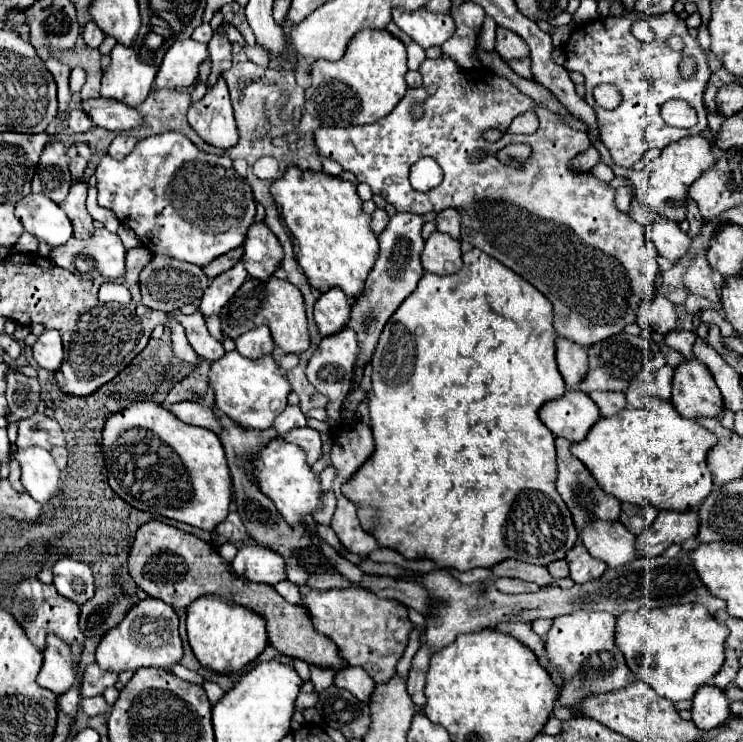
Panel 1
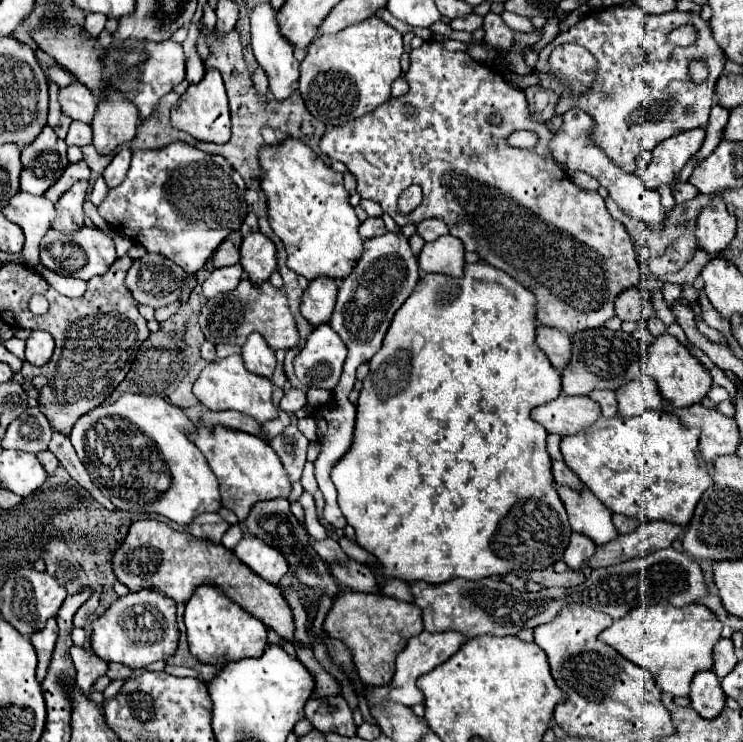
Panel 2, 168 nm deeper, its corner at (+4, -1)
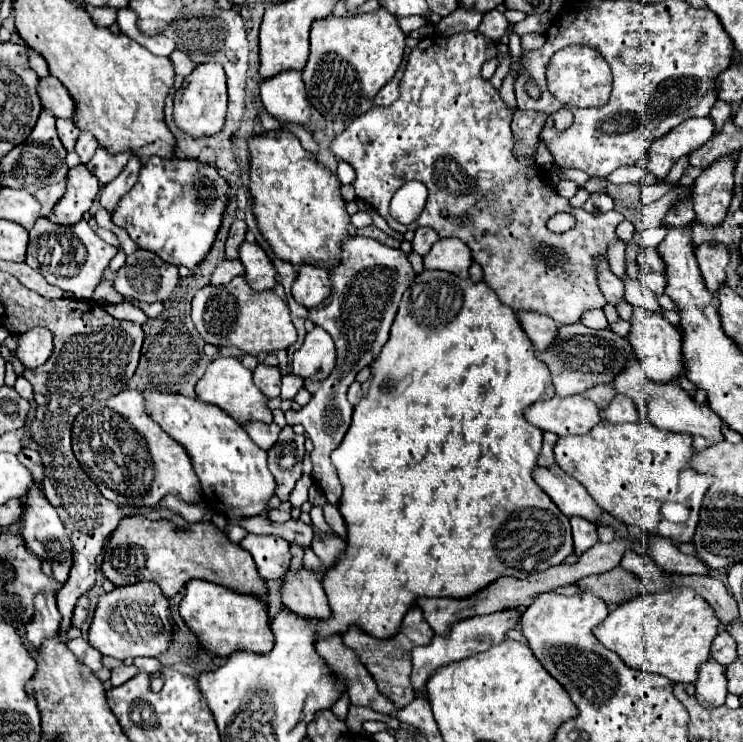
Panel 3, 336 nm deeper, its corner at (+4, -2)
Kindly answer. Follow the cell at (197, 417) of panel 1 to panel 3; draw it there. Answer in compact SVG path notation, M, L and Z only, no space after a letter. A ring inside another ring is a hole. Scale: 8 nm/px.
M250 422L244 426L244 430L250 434L250 438L262 448L262 450L270 450L276 442L278 442L278 434L280 428L272 422L272 424L262 424L262 422Z

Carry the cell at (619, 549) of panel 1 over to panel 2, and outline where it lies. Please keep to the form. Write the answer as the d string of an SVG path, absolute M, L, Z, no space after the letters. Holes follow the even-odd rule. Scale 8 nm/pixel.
M556 485L560 499L564 501L568 521L574 533L586 535L598 547L614 541L618 537L618 529L612 523L612 511L606 509L596 495L588 489L572 491L570 487Z

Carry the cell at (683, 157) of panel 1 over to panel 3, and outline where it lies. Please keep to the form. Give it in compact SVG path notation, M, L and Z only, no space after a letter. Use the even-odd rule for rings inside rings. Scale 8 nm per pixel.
M710 116L684 120L666 136L654 140L646 152L648 164L644 170L654 172L658 180L666 178L670 168L678 162L678 158L696 150L704 140L710 140L714 134L714 122Z

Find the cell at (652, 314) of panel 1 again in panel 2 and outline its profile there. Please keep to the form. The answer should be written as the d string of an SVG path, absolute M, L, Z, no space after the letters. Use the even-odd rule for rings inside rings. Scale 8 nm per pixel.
M628 289L620 295L620 299L616 299L616 315L622 321L634 321L634 323L642 323L642 319L646 317L654 317L654 309L650 303L650 295L646 289Z

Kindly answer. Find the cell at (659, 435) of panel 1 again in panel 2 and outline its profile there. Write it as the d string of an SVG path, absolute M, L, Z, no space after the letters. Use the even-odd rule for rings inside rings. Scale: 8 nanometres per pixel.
M646 409L638 417L612 417L600 419L586 433L562 437L560 451L566 465L580 477L580 481L614 513L640 517L646 521L670 521L676 525L688 525L692 511L702 493L712 485L708 469L700 463L698 455L700 429L686 427L680 419L666 409Z

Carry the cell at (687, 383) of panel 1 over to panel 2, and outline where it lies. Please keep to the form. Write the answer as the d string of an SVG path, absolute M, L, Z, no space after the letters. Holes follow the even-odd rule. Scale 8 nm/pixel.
M668 333L656 337L652 345L646 349L644 374L658 383L662 397L674 407L688 407L688 405L700 403L708 395L710 385L712 385L710 371L690 353L688 347L684 347L676 337Z

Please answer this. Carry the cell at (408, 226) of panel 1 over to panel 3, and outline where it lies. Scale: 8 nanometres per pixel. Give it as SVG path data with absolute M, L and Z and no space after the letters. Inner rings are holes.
M348 236L342 244L340 264L336 268L330 268L332 292L328 300L308 312L308 320L332 336L336 344L336 368L322 382L304 380L304 388L312 394L312 398L300 412L286 412L286 422L290 426L304 426L306 434L312 438L312 478L326 494L326 500L332 504L338 504L342 496L342 484L336 468L330 462L330 454L340 446L344 434L350 428L352 404L346 400L348 386L364 366L372 364L372 360L386 344L400 298L412 284L414 276L416 274L402 250L388 248L372 238Z

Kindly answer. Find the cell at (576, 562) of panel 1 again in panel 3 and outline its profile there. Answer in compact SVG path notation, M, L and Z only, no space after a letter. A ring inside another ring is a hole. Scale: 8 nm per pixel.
M572 516L570 524L572 524L572 534L574 534L574 554L580 556L598 542L596 524L590 524L588 520L580 516Z

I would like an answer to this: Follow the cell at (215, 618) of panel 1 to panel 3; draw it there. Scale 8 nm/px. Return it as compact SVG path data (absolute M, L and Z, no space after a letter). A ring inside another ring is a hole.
M190 580L184 588L184 598L180 602L180 616L184 618L188 628L200 638L200 642L210 652L222 658L238 650L268 654L274 648L274 634L270 630L268 606L264 598L238 594L230 588L204 580Z

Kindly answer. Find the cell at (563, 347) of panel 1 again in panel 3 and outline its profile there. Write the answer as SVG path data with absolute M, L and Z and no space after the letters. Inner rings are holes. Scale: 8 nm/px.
M520 310L518 312L518 322L522 326L522 330L526 332L526 336L530 338L534 350L542 350L544 346L552 344L560 324L556 324L552 318L544 316L544 314L536 314L536 312L528 312L528 310Z

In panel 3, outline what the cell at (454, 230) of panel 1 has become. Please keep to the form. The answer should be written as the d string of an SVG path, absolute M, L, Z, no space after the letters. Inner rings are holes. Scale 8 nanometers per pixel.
M418 228L416 234L414 234L414 240L412 240L412 250L416 254L424 256L432 248L432 244L436 240L438 240L438 236L436 236L436 232L432 228Z

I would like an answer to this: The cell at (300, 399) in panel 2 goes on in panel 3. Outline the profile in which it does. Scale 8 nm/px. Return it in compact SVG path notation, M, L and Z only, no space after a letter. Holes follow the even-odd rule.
M284 374L282 376L282 400L286 398L294 398L296 392L302 388L302 378L296 374Z

